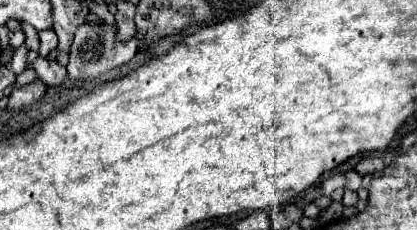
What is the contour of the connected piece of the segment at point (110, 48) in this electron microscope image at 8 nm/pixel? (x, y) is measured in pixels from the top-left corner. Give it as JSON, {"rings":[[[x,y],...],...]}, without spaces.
{"rings":[[[82,23],[76,33],[74,33],[74,41],[72,41],[72,47],[80,47],[74,55],[70,55],[70,63],[68,63],[68,75],[70,79],[88,79],[88,77],[98,77],[106,71],[112,71],[112,69],[118,69],[120,65],[128,63],[132,57],[134,57],[134,49],[138,51],[138,39],[132,39],[128,43],[118,43],[114,39],[114,33],[116,33],[116,27],[110,27],[106,23],[98,23],[98,25],[88,25],[88,23]]]}

